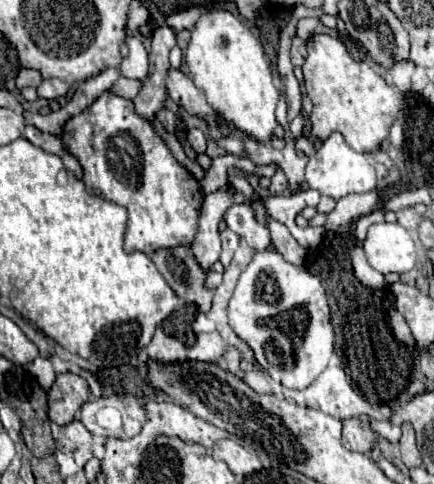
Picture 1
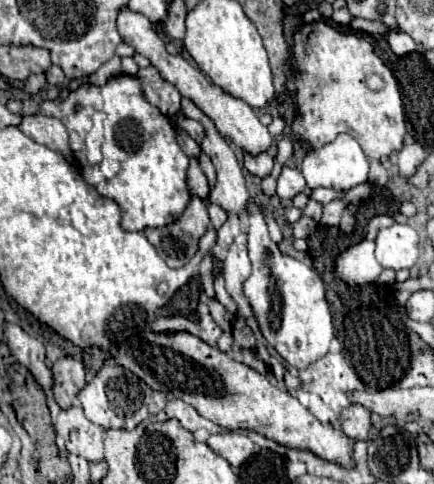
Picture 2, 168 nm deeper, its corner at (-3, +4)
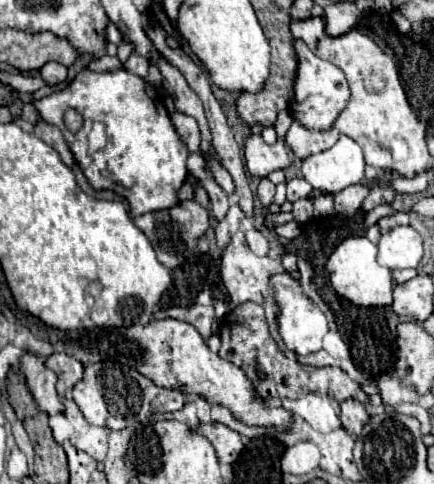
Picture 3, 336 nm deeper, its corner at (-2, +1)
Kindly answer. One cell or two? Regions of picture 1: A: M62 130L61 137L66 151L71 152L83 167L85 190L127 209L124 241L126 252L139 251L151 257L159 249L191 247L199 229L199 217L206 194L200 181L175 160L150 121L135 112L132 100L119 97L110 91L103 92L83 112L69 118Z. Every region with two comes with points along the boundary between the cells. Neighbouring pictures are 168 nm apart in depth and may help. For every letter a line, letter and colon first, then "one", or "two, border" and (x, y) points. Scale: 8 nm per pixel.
A: one

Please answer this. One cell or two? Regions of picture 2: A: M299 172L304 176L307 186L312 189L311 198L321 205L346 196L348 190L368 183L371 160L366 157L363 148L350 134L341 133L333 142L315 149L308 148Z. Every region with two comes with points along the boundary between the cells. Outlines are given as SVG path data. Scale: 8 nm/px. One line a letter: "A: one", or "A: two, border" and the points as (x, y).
A: two, border (313, 191), (318, 186), (334, 187), (337, 190), (344, 189), (346, 191)

